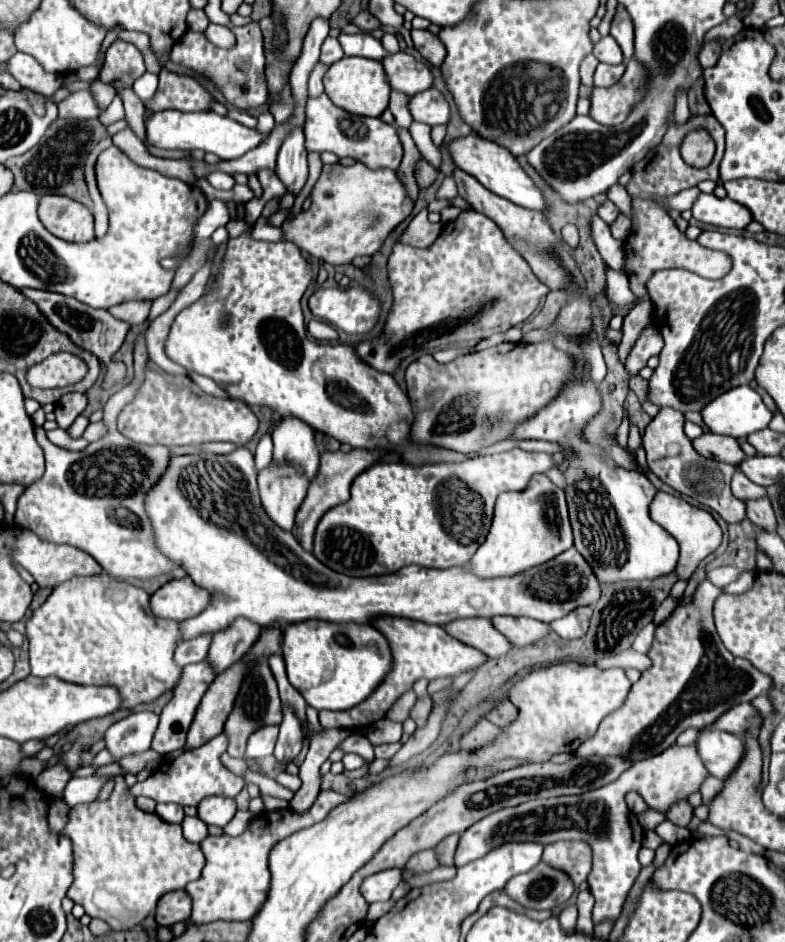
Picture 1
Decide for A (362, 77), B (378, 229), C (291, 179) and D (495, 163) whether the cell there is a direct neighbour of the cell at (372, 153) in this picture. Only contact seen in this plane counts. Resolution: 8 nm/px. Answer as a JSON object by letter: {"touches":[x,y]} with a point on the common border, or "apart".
{"A":{"touches":[334,104]},"B":{"touches":[373,169]},"C":{"touches":[304,141]},"D":"apart"}

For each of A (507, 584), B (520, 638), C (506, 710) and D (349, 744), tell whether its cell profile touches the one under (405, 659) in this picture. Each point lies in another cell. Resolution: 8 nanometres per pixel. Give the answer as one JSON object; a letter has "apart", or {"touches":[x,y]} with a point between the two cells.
{"A":{"touches":[407,618]},"B":"apart","C":"apart","D":{"touches":[356,731]}}

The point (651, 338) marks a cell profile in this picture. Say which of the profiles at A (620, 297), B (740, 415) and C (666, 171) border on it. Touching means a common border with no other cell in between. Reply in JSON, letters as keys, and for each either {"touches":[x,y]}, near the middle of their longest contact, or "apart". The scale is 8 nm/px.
{"A":"apart","B":"apart","C":"apart"}

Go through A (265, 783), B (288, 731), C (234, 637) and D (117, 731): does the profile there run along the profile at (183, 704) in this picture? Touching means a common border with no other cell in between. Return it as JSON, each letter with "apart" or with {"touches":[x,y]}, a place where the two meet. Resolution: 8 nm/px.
{"A":"apart","B":"apart","C":{"touches":[212,665]},"D":{"touches":[154,731]}}

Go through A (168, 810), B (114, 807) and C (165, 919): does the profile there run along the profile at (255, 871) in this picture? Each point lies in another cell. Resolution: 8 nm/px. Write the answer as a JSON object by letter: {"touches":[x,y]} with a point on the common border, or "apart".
{"A":"apart","B":{"touches":[202,866]},"C":{"touches":[190,902]}}

